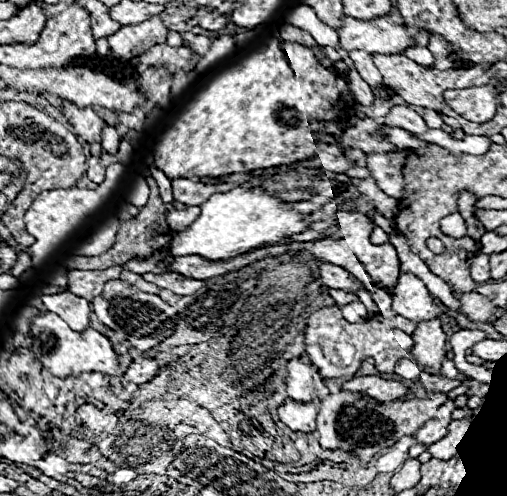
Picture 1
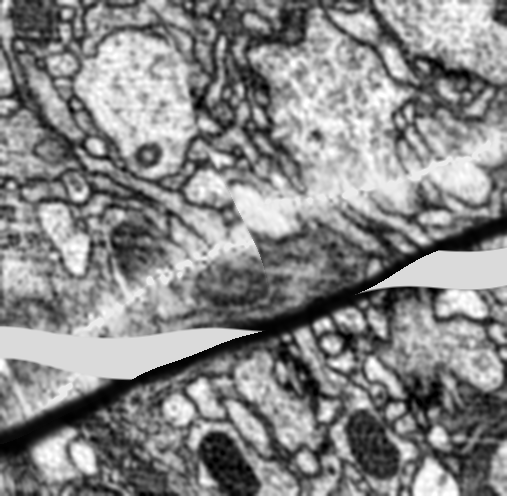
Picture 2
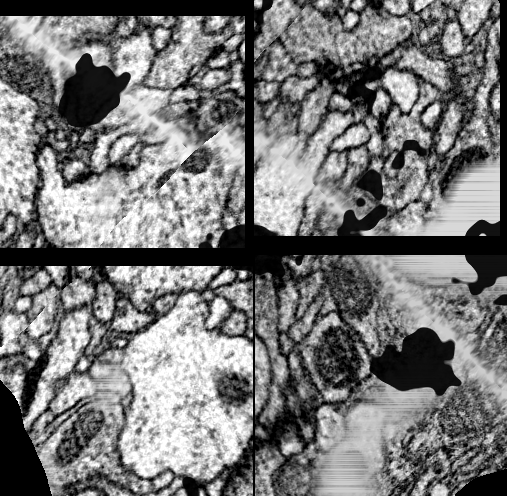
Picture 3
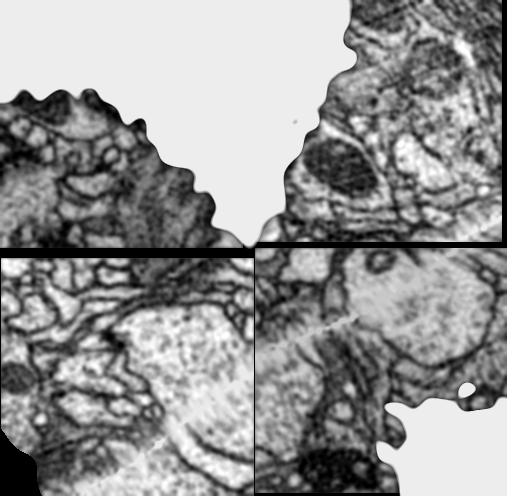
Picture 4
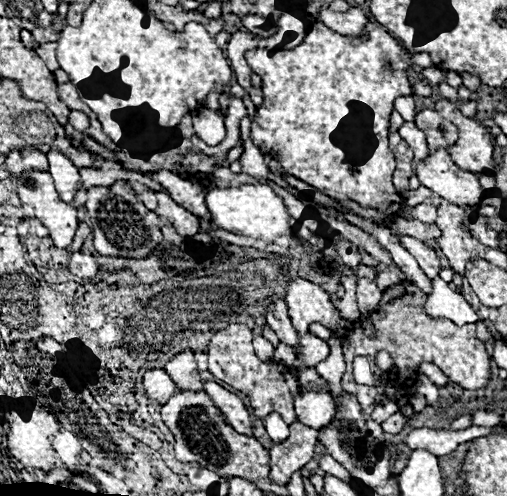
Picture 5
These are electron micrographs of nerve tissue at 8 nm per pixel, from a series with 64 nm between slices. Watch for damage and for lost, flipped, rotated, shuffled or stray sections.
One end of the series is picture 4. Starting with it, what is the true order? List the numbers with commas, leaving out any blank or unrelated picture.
4, 2, 5, 1, 3

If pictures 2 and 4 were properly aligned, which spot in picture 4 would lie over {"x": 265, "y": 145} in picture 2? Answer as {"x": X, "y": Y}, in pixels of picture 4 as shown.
{"x": 261, "y": 306}

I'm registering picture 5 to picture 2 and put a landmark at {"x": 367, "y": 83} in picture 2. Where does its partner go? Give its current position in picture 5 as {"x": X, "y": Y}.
{"x": 362, "y": 82}

